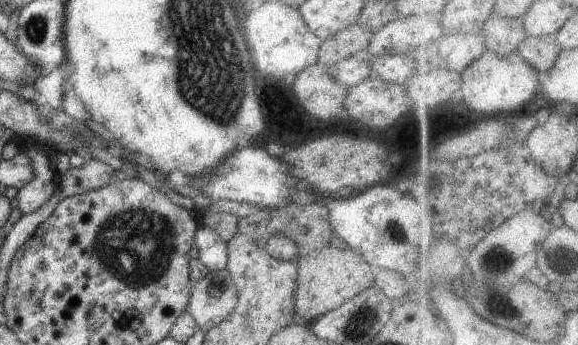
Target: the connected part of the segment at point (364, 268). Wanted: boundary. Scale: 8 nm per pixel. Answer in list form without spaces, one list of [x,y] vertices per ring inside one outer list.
[[[328,243],[321,249],[300,255],[294,308],[298,320],[310,324],[319,316],[337,309],[343,302],[374,285],[376,269],[353,248],[339,249]]]

